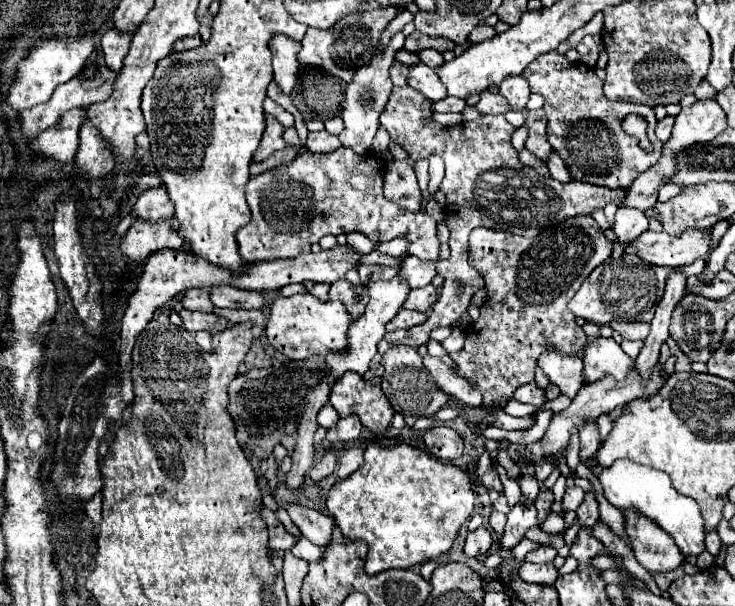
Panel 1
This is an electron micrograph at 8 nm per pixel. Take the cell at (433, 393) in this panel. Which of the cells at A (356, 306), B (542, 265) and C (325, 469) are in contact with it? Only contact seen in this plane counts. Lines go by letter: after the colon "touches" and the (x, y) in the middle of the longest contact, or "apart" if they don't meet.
A: apart
B: apart
C: apart

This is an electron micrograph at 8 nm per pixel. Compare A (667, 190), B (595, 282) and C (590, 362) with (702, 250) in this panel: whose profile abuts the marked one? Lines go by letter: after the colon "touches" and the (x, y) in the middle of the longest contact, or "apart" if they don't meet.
A: apart
B: touches (645, 260)
C: apart

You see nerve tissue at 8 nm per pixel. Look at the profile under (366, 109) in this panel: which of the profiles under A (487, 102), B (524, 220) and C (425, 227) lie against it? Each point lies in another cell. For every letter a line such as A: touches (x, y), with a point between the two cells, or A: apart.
A: apart
B: touches (384, 105)
C: touches (354, 150)

